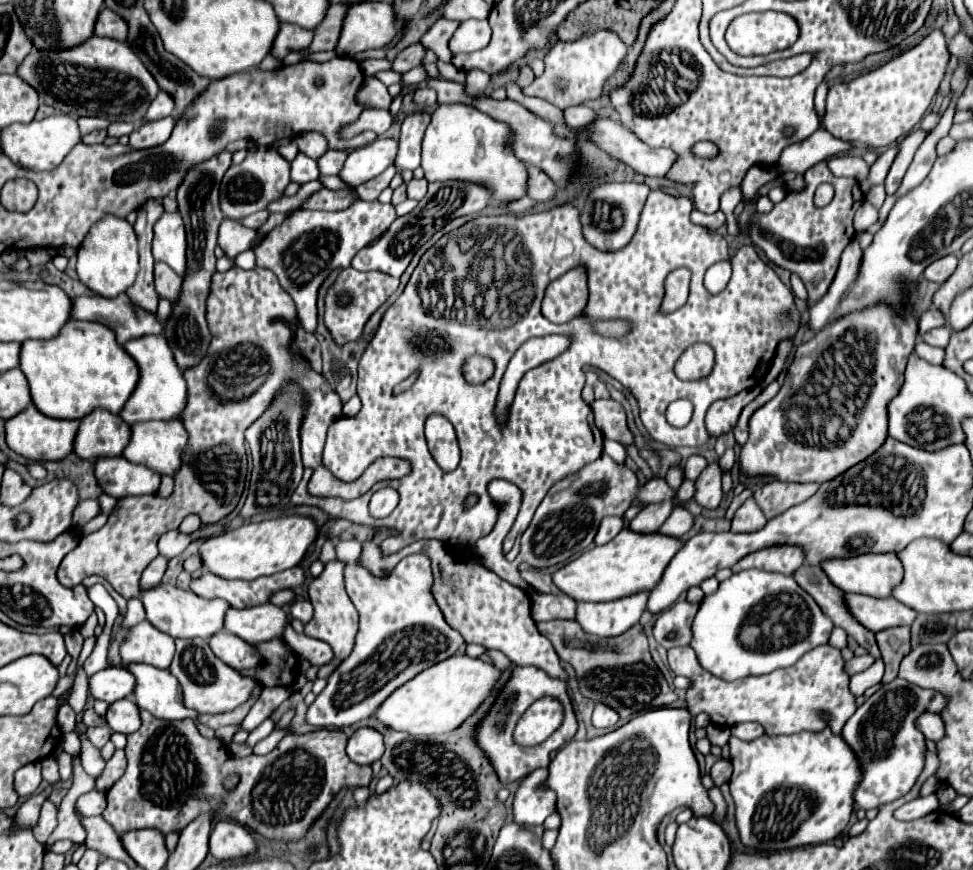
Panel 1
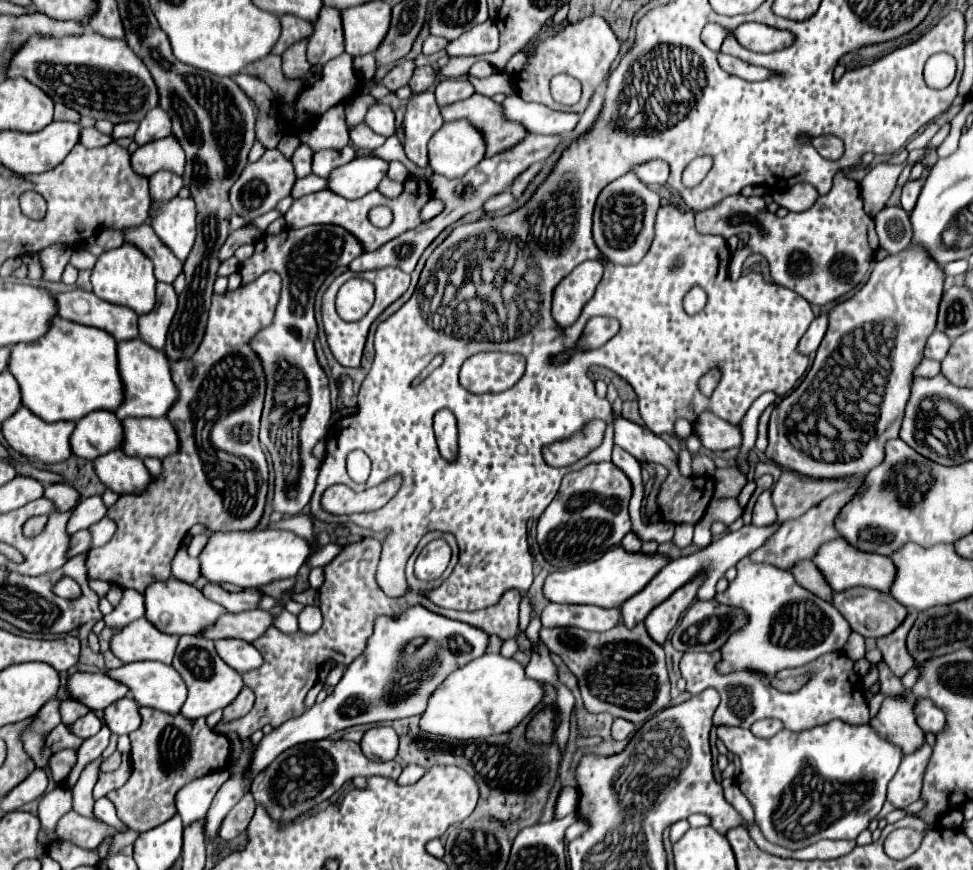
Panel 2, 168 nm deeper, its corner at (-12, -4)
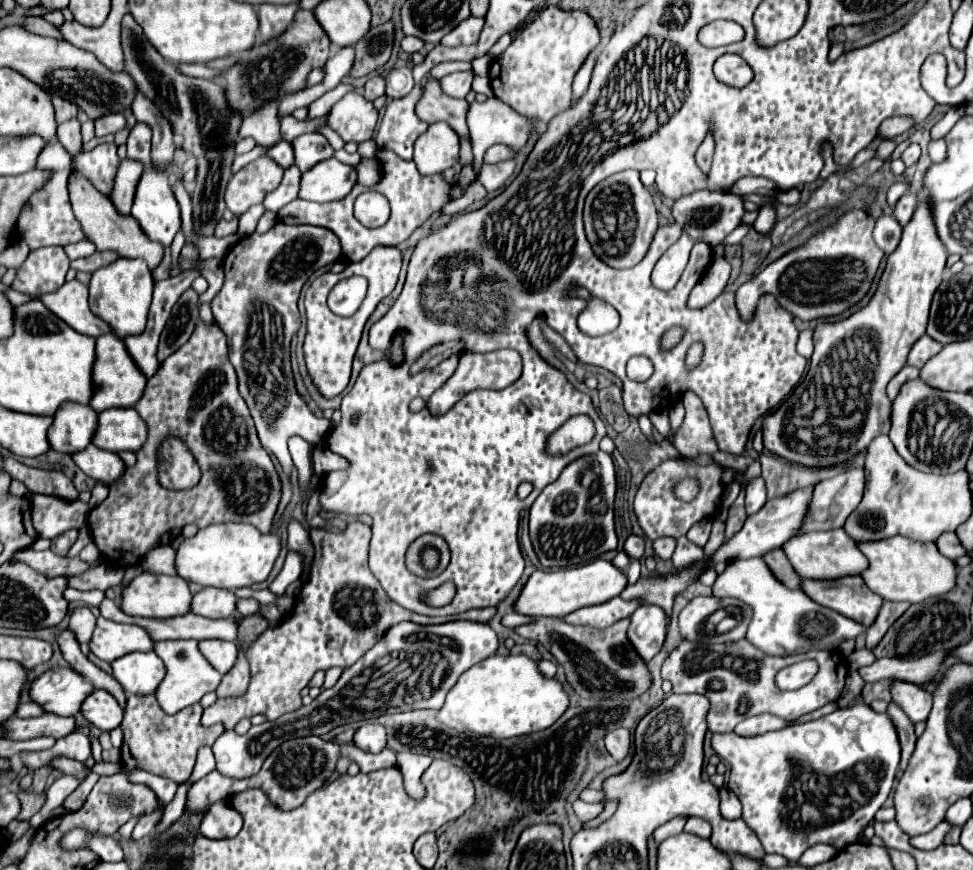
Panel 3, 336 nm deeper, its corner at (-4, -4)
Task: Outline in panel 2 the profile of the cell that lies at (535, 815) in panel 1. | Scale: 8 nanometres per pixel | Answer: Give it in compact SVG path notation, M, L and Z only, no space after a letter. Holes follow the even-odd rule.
M562 788L560 796L558 796L558 804L556 804L556 818L564 818L572 812L576 812L576 806L578 806L578 792L576 788Z

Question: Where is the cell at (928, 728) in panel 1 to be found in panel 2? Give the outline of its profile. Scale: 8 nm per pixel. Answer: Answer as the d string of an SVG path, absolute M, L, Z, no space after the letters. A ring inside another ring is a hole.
M928 698L916 700L914 716L916 716L916 724L924 732L940 732L940 728L944 728L944 714Z

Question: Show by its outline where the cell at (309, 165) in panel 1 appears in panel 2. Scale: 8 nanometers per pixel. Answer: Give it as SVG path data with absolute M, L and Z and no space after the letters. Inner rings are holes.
M300 144L300 146L294 150L290 162L292 162L294 172L296 172L298 178L310 174L310 172L312 172L312 150L310 150L310 146L308 146L308 144Z

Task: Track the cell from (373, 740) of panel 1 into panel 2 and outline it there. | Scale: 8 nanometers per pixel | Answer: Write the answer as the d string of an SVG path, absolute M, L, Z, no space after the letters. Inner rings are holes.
M376 726L364 734L360 746L370 760L392 760L398 752L398 734L390 726Z

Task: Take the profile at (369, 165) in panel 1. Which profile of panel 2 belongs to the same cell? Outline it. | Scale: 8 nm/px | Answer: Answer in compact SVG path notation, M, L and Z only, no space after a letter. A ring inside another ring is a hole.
M360 156L354 158L352 162L334 168L326 182L328 190L344 196L346 200L356 200L362 198L364 194L376 190L378 182L386 176L388 162L374 158L374 156Z

